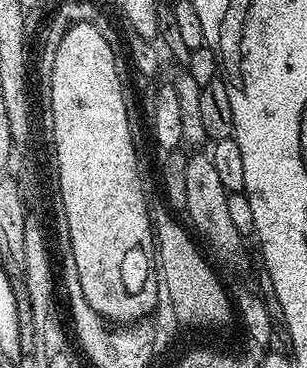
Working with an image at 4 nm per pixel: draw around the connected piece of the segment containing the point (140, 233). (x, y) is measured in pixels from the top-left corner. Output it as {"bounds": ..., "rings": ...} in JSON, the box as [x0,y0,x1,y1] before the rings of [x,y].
{"bounds":[51,22,159,325],"rings":[[[79,22],[66,30],[62,41],[59,42],[59,47],[55,52],[54,68],[51,74],[51,109],[54,111],[54,145],[57,150],[57,165],[58,165],[58,179],[62,191],[63,209],[66,210],[67,225],[70,226],[71,245],[75,253],[75,269],[79,269],[79,285],[83,285],[83,297],[87,297],[87,305],[91,305],[91,309],[95,309],[95,313],[99,313],[105,319],[109,320],[114,325],[128,325],[144,320],[146,317],[152,316],[157,305],[157,289],[159,286],[159,264],[157,262],[157,248],[155,246],[155,238],[153,236],[153,225],[149,217],[149,205],[144,199],[143,189],[140,185],[140,173],[142,168],[137,161],[137,147],[133,144],[133,131],[129,128],[129,107],[125,104],[125,91],[121,88],[121,75],[117,72],[117,55],[113,52],[113,47],[109,44],[109,39],[103,32],[97,28],[96,22]]]}

